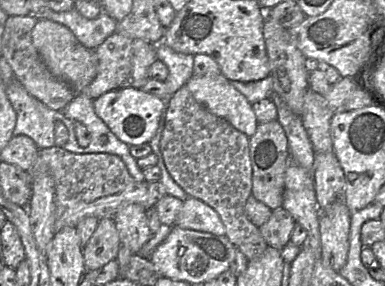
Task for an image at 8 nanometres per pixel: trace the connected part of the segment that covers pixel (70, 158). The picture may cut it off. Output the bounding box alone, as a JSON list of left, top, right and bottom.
[27,146,167,233]

